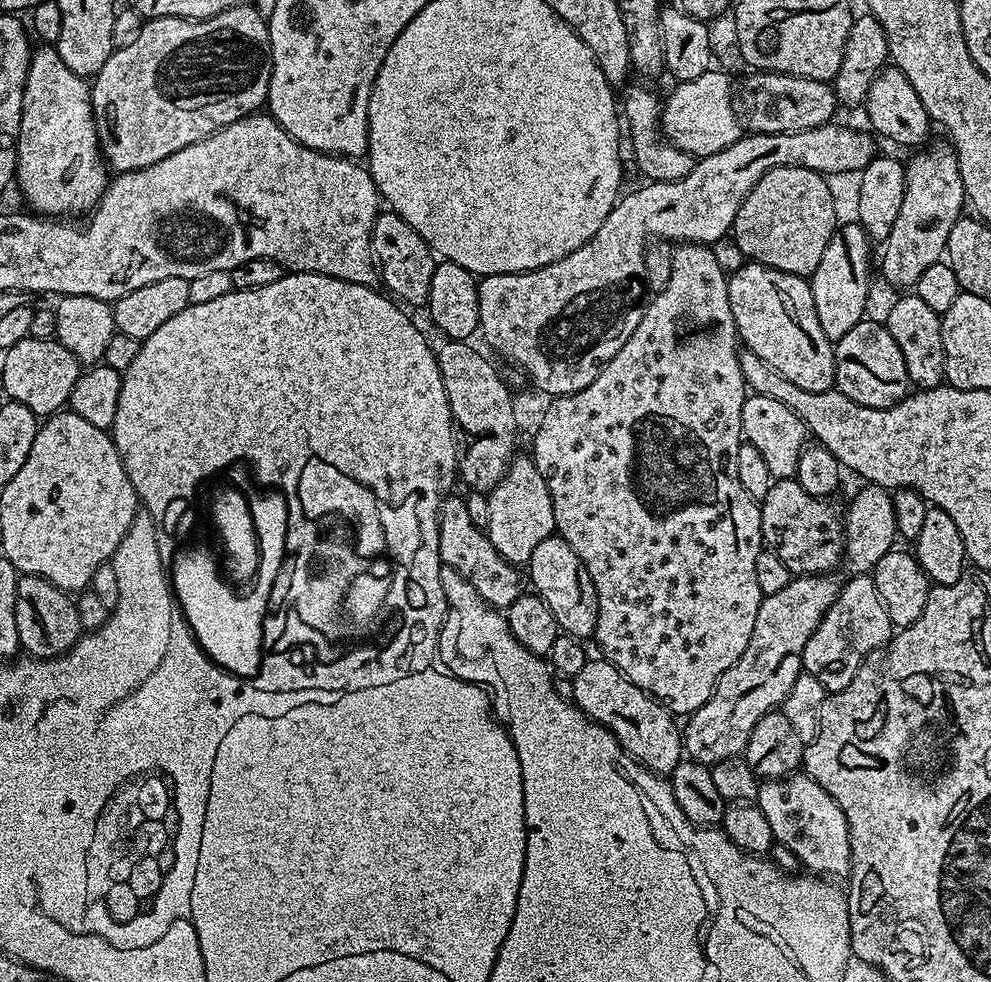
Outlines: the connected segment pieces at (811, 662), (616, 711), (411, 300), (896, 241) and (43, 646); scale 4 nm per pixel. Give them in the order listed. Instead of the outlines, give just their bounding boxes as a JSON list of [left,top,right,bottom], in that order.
[[802,574,894,693],[571,658,682,774],[372,210,438,305],[878,143,966,290],[16,576,82,660]]

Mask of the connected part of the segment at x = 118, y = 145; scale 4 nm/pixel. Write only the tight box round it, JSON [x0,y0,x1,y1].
[91,2,272,174]

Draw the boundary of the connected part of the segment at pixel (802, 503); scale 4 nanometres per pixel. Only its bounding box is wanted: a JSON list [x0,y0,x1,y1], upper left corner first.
[760,478,844,577]

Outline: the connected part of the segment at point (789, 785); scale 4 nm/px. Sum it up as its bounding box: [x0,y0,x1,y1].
[755,774,852,878]

